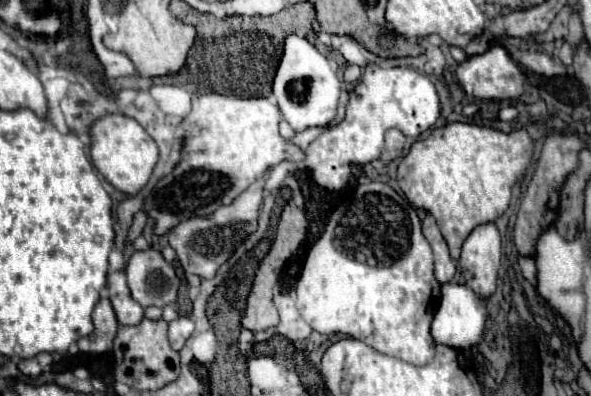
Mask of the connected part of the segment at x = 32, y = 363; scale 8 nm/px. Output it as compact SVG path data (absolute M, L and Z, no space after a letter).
M29 358L29 360L21 360L19 362L19 370L21 374L25 374L27 378L37 378L41 374L41 366L35 358Z

